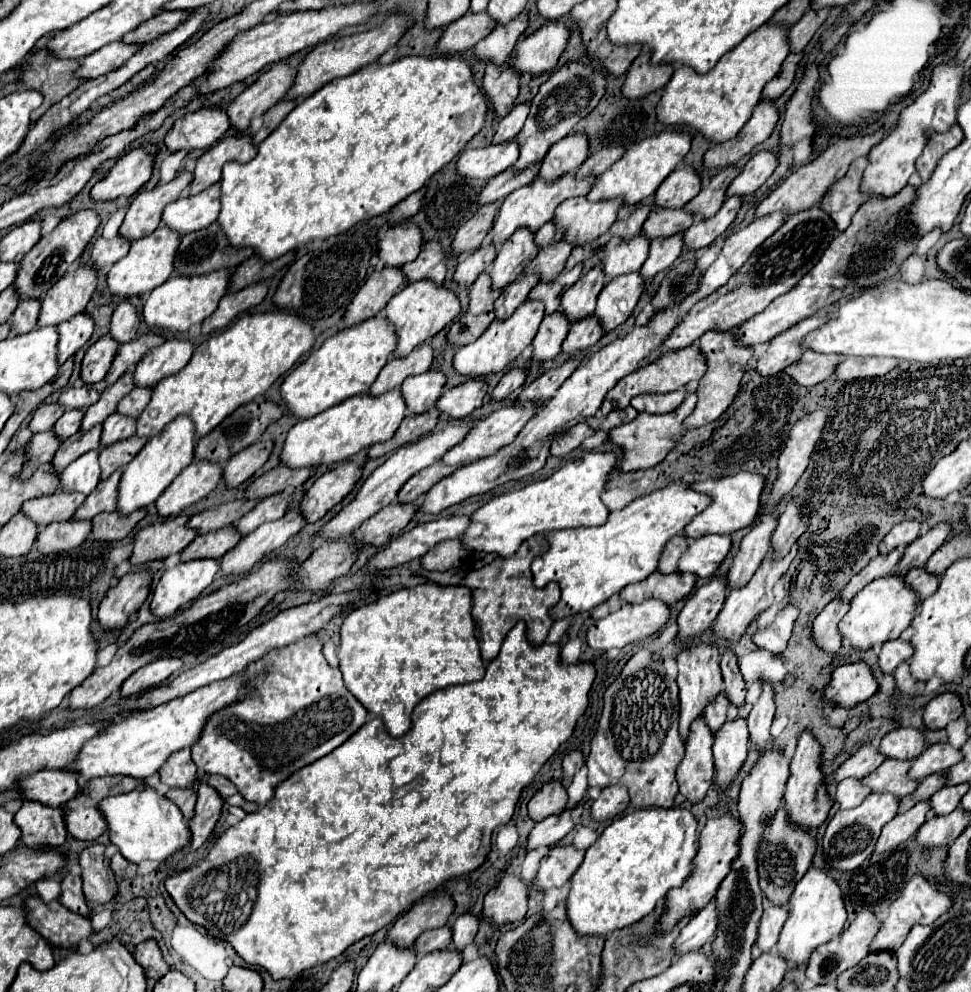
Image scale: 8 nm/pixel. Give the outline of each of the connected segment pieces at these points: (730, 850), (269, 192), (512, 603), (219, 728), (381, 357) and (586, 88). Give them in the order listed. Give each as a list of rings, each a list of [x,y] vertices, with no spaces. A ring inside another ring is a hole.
[[[711,809],[707,811],[707,825],[701,831],[701,847],[695,855],[695,863],[691,869],[691,875],[685,879],[685,883],[677,889],[671,889],[665,899],[665,909],[659,919],[659,931],[671,931],[679,919],[687,915],[699,913],[717,893],[719,883],[725,879],[725,875],[731,871],[731,863],[737,857],[737,837],[739,837],[739,821],[733,817],[727,809]]]
[[[403,57],[397,59],[389,65],[365,65],[363,69],[359,69],[357,73],[349,75],[349,77],[341,77],[341,79],[333,79],[329,81],[325,87],[321,87],[319,91],[315,91],[311,97],[307,97],[303,103],[299,103],[281,123],[279,127],[257,147],[257,155],[253,161],[241,165],[241,163],[227,163],[223,167],[223,175],[221,175],[221,211],[217,217],[217,223],[221,227],[221,231],[227,235],[227,241],[233,247],[251,247],[255,251],[255,255],[261,261],[273,261],[279,259],[281,255],[311,243],[315,239],[327,239],[339,233],[345,233],[347,229],[351,229],[353,225],[357,225],[363,219],[371,219],[371,217],[379,217],[383,213],[387,213],[391,207],[395,207],[395,203],[403,201],[407,195],[419,191],[437,171],[441,171],[447,163],[453,161],[453,157],[457,157],[463,147],[467,145],[467,141],[483,127],[483,121],[489,104],[480,88],[473,83],[471,79],[471,69],[469,63],[463,59],[455,59],[455,57]]]
[[[535,536],[522,543],[519,551],[513,557],[497,557],[493,563],[469,571],[461,585],[467,585],[473,589],[473,617],[477,623],[477,641],[481,645],[481,655],[485,661],[491,661],[499,655],[499,649],[503,645],[505,635],[517,621],[527,623],[527,637],[533,645],[541,645],[553,625],[553,619],[549,615],[549,609],[555,607],[561,599],[561,587],[559,583],[547,583],[547,587],[537,589],[533,585],[531,575],[531,563],[533,559],[547,550],[543,545],[544,536]],[[536,547],[536,551],[535,551]]]
[[[305,637],[287,647],[273,649],[247,667],[251,675],[261,675],[261,671],[267,673],[255,679],[255,695],[217,711],[207,721],[199,743],[191,747],[191,757],[199,767],[199,773],[219,773],[231,779],[247,801],[267,805],[275,795],[275,787],[283,783],[283,779],[337,749],[367,721],[367,709],[349,691],[345,691],[341,671],[327,665],[321,653],[321,641],[313,639],[315,637]]]
[[[383,315],[339,331],[285,377],[281,383],[281,401],[295,419],[307,419],[353,395],[367,393],[393,353],[395,341],[395,331]]]
[[[567,63],[563,65],[557,73],[551,75],[549,81],[545,81],[539,89],[539,93],[531,101],[531,113],[525,121],[525,127],[517,135],[519,143],[519,159],[513,165],[513,169],[525,171],[527,167],[539,163],[547,151],[551,149],[553,143],[563,139],[573,131],[573,127],[595,109],[599,99],[605,93],[605,73],[599,71],[597,67],[591,65],[581,65],[581,63]]]

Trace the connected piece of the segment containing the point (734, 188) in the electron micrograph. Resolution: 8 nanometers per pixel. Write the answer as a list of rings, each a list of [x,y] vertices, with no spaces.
[[[759,151],[755,153],[743,171],[733,179],[733,183],[727,189],[727,199],[729,197],[745,197],[749,193],[755,193],[775,171],[777,167],[777,155],[771,151]]]

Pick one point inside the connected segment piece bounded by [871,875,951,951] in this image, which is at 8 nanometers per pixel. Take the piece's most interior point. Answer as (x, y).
(920, 903)

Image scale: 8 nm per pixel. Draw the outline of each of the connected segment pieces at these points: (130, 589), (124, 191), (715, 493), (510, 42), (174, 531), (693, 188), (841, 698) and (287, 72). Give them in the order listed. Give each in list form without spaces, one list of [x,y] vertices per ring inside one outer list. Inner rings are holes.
[[[151,573],[123,575],[115,587],[111,587],[97,611],[97,623],[103,631],[113,633],[129,623],[129,617],[145,603],[151,587]]]
[[[141,147],[125,153],[105,179],[91,189],[93,201],[115,201],[119,197],[133,197],[149,181],[155,147]]]
[[[741,471],[737,475],[723,477],[723,479],[699,481],[699,483],[695,483],[695,489],[701,491],[701,493],[711,495],[713,503],[685,527],[685,535],[691,537],[691,539],[697,539],[697,537],[703,537],[703,535],[709,535],[709,533],[731,535],[731,533],[739,531],[739,529],[751,527],[755,523],[755,519],[759,517],[761,493],[765,489],[765,477]]]
[[[523,11],[517,19],[507,25],[497,25],[489,37],[475,45],[475,57],[483,63],[505,63],[519,39],[519,35],[527,27],[527,11]]]
[[[177,515],[173,519],[141,529],[135,535],[129,563],[143,565],[181,553],[197,537],[197,531],[187,527],[187,519],[187,515]]]
[[[681,165],[657,187],[655,205],[681,209],[699,193],[699,189],[701,189],[701,179],[697,177],[697,173],[691,167]]]
[[[859,661],[851,665],[841,665],[833,671],[831,681],[825,685],[823,701],[833,707],[855,707],[867,701],[877,691],[877,681],[871,675],[869,667]]]
[[[275,63],[267,73],[263,73],[253,85],[249,85],[235,101],[227,107],[227,117],[237,133],[249,129],[251,119],[269,111],[275,103],[283,99],[295,77],[295,67],[285,63]]]

